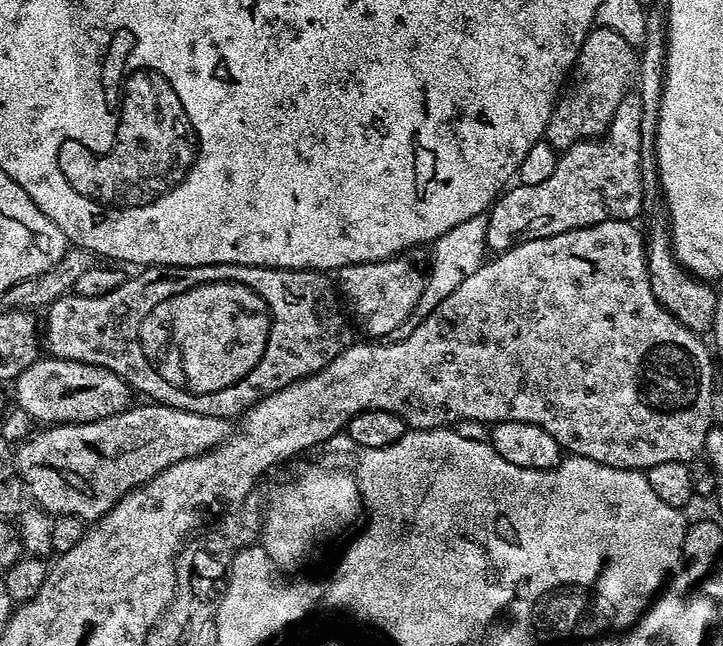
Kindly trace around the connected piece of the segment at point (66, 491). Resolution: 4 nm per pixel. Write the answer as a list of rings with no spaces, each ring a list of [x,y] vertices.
[[[144,402],[141,408],[129,406],[94,421],[53,423],[25,436],[15,445],[14,467],[35,503],[53,517],[76,516],[83,522],[95,522],[105,516],[133,488],[147,484],[162,470],[190,456],[199,456],[223,443],[230,434],[229,421],[223,416],[198,414],[174,406]]]

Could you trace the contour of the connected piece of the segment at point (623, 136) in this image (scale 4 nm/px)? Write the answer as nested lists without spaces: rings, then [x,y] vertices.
[[[629,90],[618,102],[618,110],[614,110],[614,118],[607,132],[599,138],[579,140],[559,153],[554,174],[546,178],[546,182],[537,184],[517,183],[511,190],[496,197],[493,205],[486,212],[488,229],[485,232],[487,247],[499,254],[521,238],[543,236],[554,232],[564,232],[567,228],[587,227],[589,224],[600,224],[603,220],[632,220],[641,215],[642,175],[640,157],[644,144],[644,100]]]

